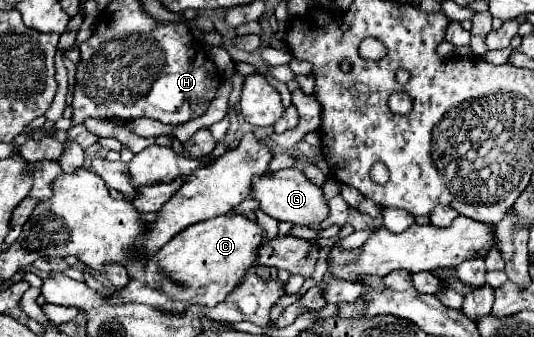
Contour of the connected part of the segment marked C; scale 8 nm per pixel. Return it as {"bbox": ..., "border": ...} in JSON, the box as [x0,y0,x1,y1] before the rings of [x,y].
{"bbox":[147,215,265,307],"border":[[[221,215],[183,229],[155,253],[155,259],[147,263],[147,269],[155,271],[161,267],[171,279],[183,285],[199,287],[199,295],[193,299],[193,303],[215,307],[243,283],[249,269],[255,265],[263,243],[265,229],[257,221],[245,215]]]}

